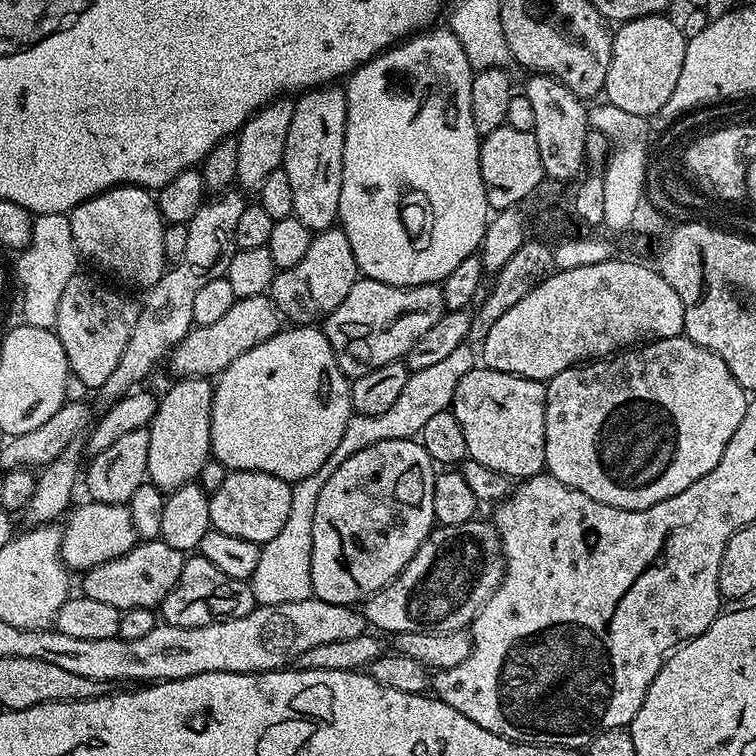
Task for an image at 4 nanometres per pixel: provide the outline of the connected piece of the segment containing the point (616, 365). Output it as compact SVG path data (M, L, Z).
M681 334L674 338L662 338L661 340L649 340L639 346L629 347L627 350L617 351L615 354L590 360L583 364L576 364L572 368L562 370L550 381L547 381L544 393L546 394L546 465L547 475L558 478L566 486L574 490L582 490L594 502L602 502L606 506L625 508L641 512L651 508L658 502L686 490L694 482L698 482L703 476L710 476L715 468L720 467L722 454L726 452L726 442L734 438L734 432L738 430L738 422L742 422L742 414L746 414L750 396L736 379L734 374L710 350L698 346L693 340Z

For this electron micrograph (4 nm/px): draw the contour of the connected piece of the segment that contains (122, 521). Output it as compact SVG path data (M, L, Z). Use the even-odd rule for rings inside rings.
M87 502L71 509L68 525L63 525L61 534L61 558L69 569L87 570L102 562L110 562L125 556L138 543L130 510L122 504L97 504Z

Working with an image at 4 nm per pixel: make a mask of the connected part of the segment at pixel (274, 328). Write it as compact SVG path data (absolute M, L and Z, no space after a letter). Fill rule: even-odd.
M271 295L255 296L245 300L237 300L226 315L218 318L218 322L210 322L210 326L195 325L170 353L173 377L216 378L234 362L234 358L242 358L246 350L254 350L266 338L274 338L282 330L282 317Z

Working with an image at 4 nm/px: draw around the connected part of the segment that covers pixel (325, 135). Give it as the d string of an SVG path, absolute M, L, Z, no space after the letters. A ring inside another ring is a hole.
M338 84L303 91L295 101L282 165L293 187L292 213L313 232L333 227L339 217L342 154L345 148L346 90Z

